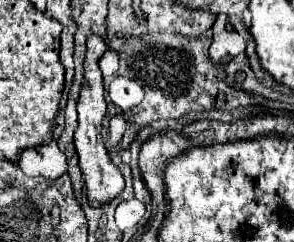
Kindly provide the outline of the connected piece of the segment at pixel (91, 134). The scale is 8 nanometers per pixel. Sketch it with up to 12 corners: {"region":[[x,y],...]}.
{"region":[[89,36],[85,82],[77,102],[75,150],[91,206],[125,188],[101,136],[107,112],[99,58]]}

